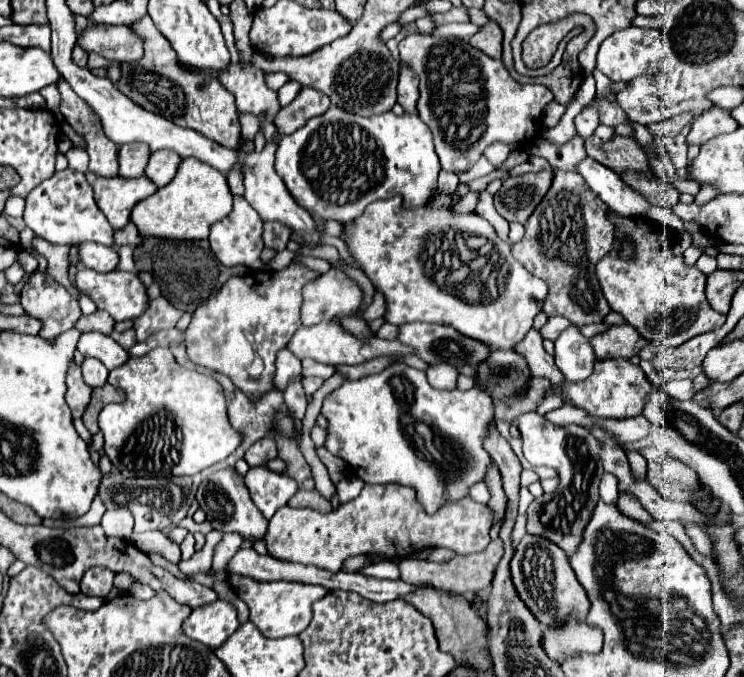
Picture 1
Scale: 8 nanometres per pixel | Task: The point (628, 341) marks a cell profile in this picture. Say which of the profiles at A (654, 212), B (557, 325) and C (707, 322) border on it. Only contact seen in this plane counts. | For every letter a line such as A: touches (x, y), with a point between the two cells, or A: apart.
A: apart
B: apart
C: touches (636, 331)

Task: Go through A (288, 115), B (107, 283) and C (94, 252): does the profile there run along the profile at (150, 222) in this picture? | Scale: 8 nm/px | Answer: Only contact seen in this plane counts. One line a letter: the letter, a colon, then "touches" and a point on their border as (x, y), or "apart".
A: apart
B: apart
C: apart

